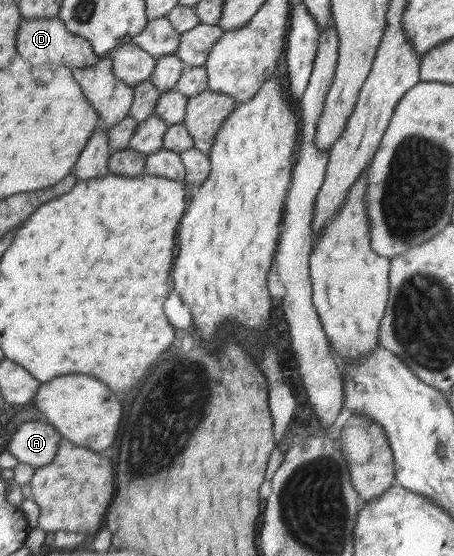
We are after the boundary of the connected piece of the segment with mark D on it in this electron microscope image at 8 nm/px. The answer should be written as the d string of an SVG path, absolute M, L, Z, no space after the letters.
M58 16L53 18L23 19L18 30L17 49L21 58L31 63L35 76L47 75L49 70L69 69L71 71L84 66L93 66L100 57L95 54L92 42L68 30Z

